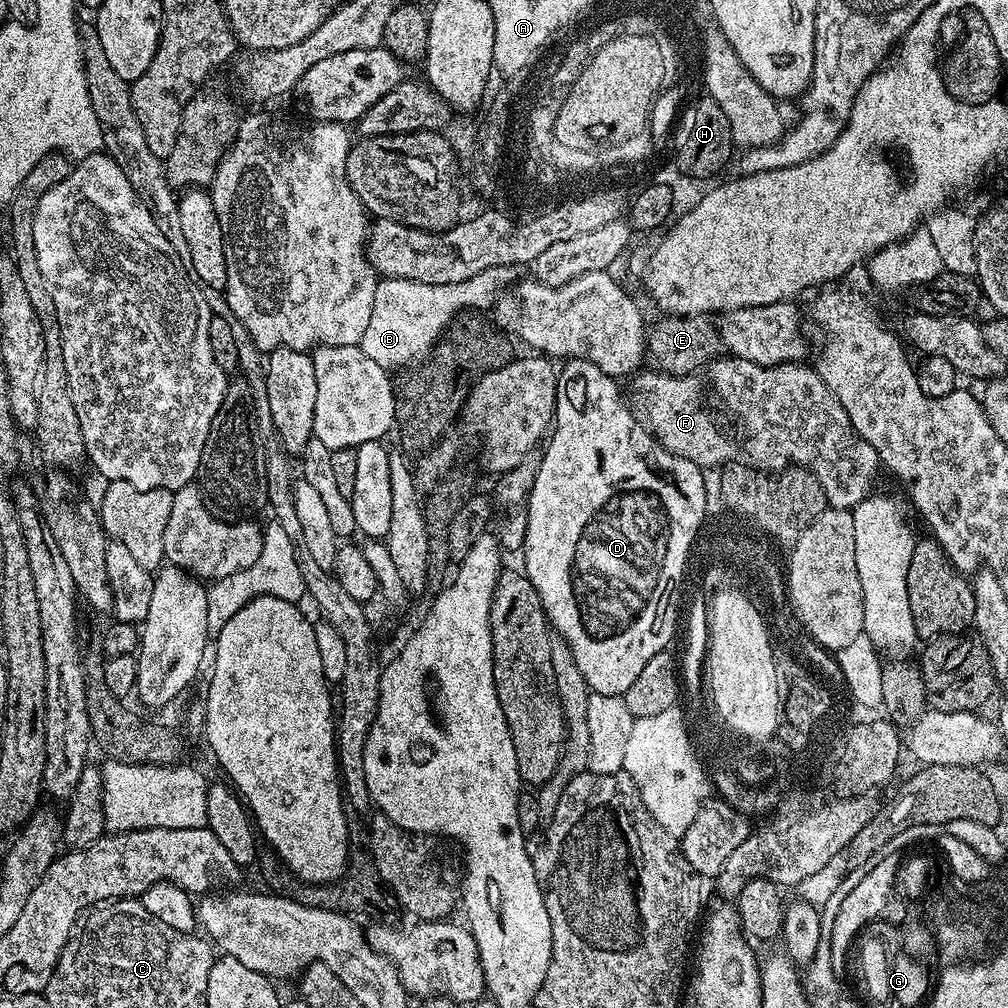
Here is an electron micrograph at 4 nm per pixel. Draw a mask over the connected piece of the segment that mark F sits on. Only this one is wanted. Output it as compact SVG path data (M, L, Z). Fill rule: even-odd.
M731 354L721 355L715 360L709 360L707 365L700 369L699 372L688 372L684 376L678 376L670 372L662 372L659 370L651 370L652 372L644 372L640 370L631 377L632 380L632 396L630 392L630 404L633 409L642 417L645 424L648 425L648 431L656 437L656 440L666 450L670 450L674 454L682 454L684 458L690 462L694 462L702 470L708 468L719 469L721 466L727 466L733 462L748 462L751 467L756 470L767 470L772 474L783 473L789 466L799 466L807 468L813 472L821 485L824 487L824 494L828 499L829 505L833 508L854 509L858 506L858 502L862 502L873 491L872 479L876 476L876 471L881 471L880 456L874 450L874 446L870 446L870 442L866 442L860 437L854 429L850 418L846 414L846 410L842 406L842 402L838 402L838 398L826 386L826 382L822 382L822 378L817 374L815 367L809 366L807 363L797 362L794 364L779 364L778 366L758 366L749 360L738 360ZM760 448L760 456L756 456L751 460L751 456Z

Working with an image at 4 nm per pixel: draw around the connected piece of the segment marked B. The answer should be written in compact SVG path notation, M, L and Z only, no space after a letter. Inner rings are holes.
M511 264L482 270L482 274L474 274L474 278L457 284L423 284L417 280L381 279L374 290L374 310L370 310L370 322L366 326L366 334L362 334L358 347L366 354L366 358L374 358L378 366L389 370L394 370L400 364L407 365L410 360L424 360L420 352L428 350L428 345L435 346L436 341L444 335L449 325L457 319L456 314L460 311L463 313L465 311L463 308L467 304L485 304L485 306L495 304L501 290L525 279L529 272L530 268L527 264Z

